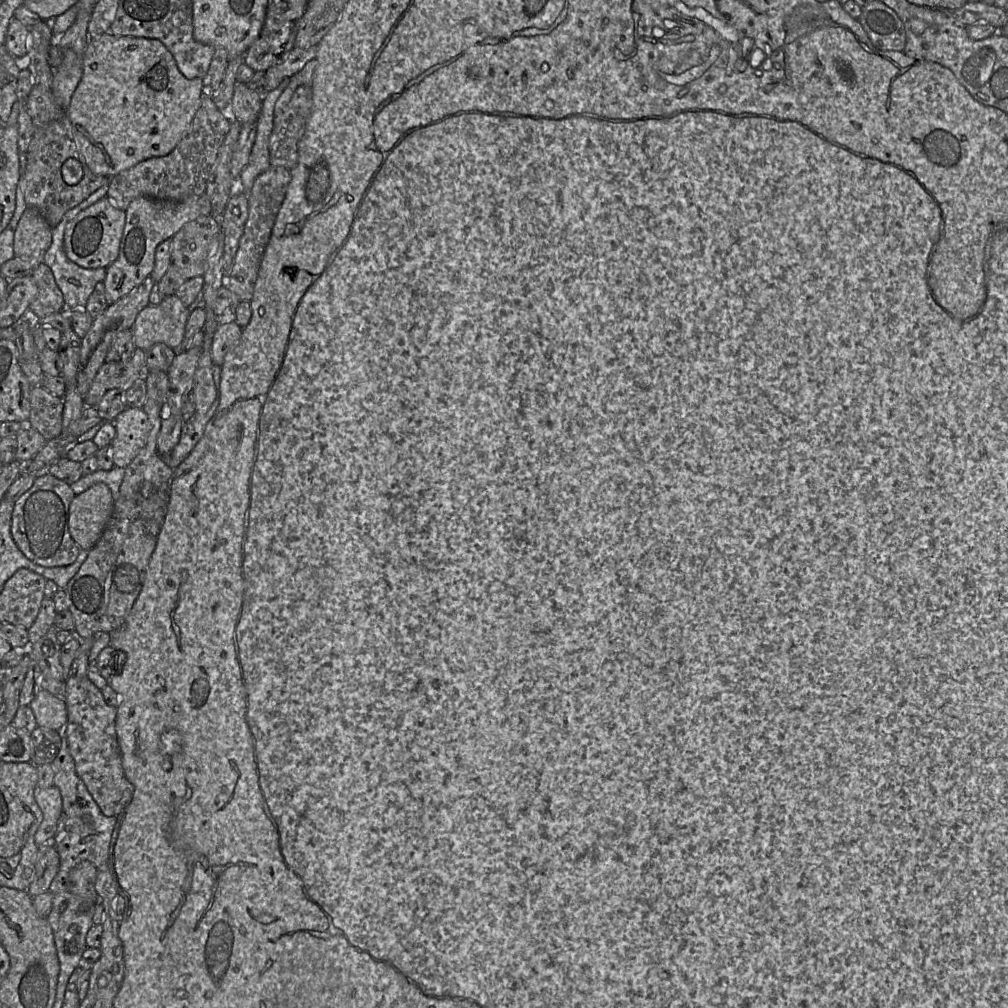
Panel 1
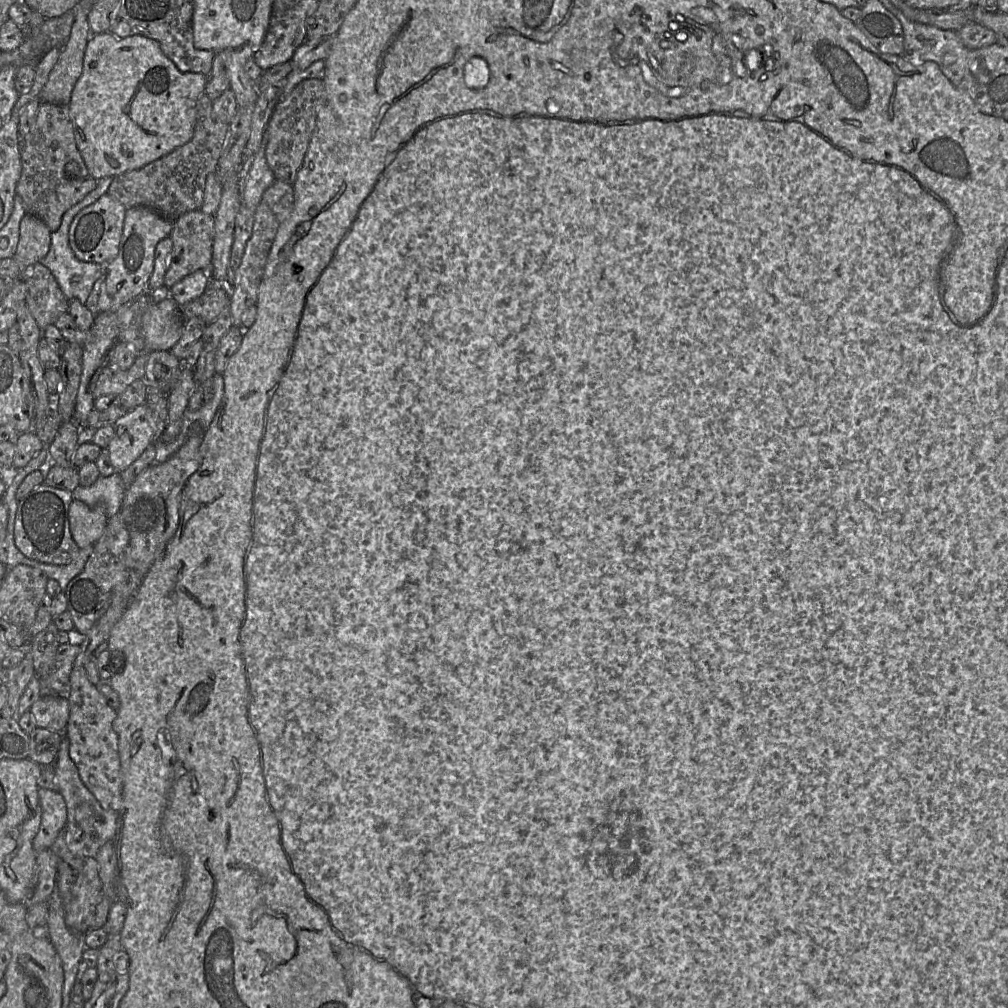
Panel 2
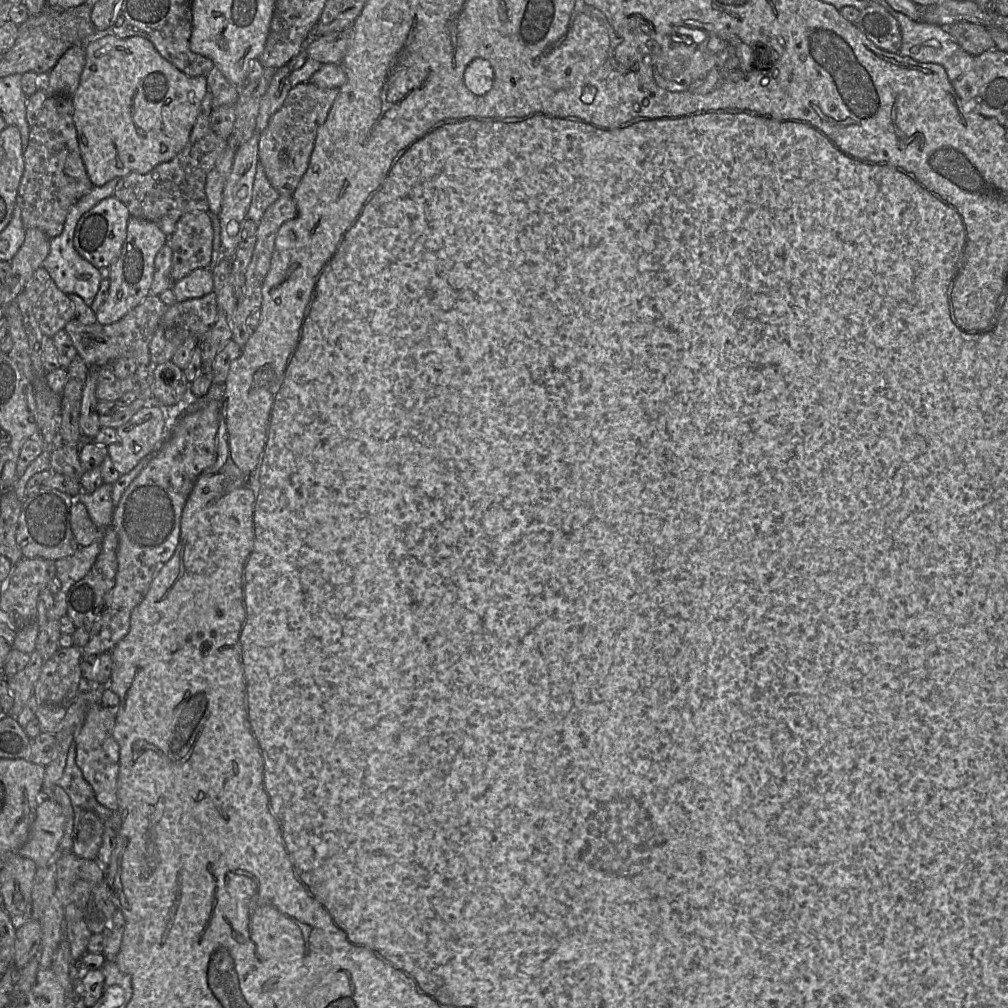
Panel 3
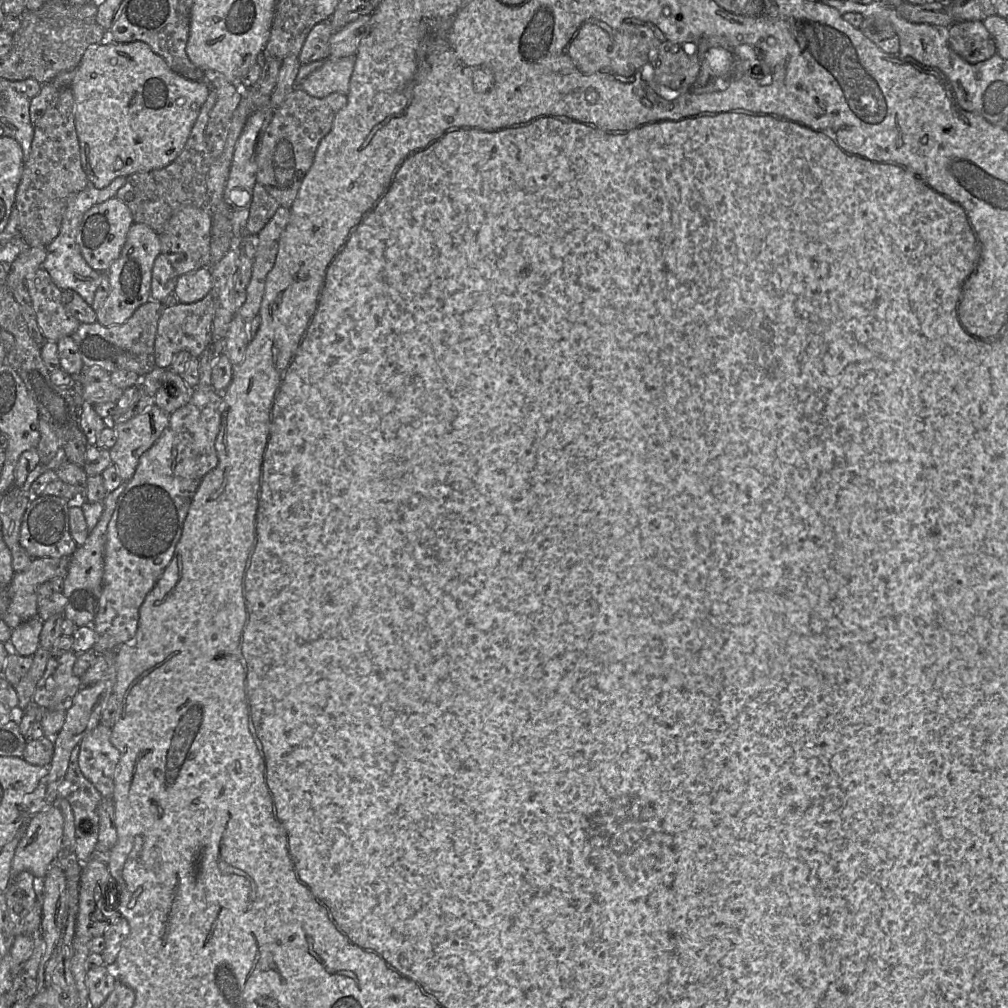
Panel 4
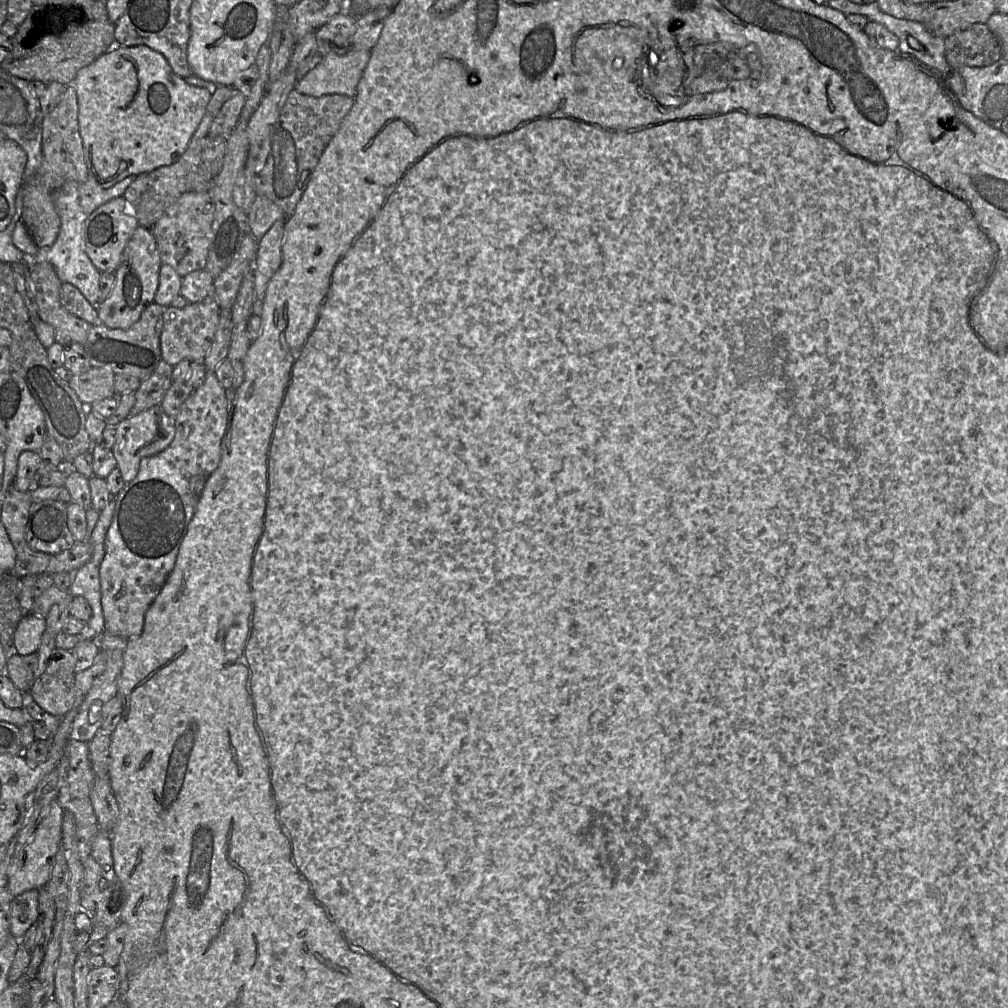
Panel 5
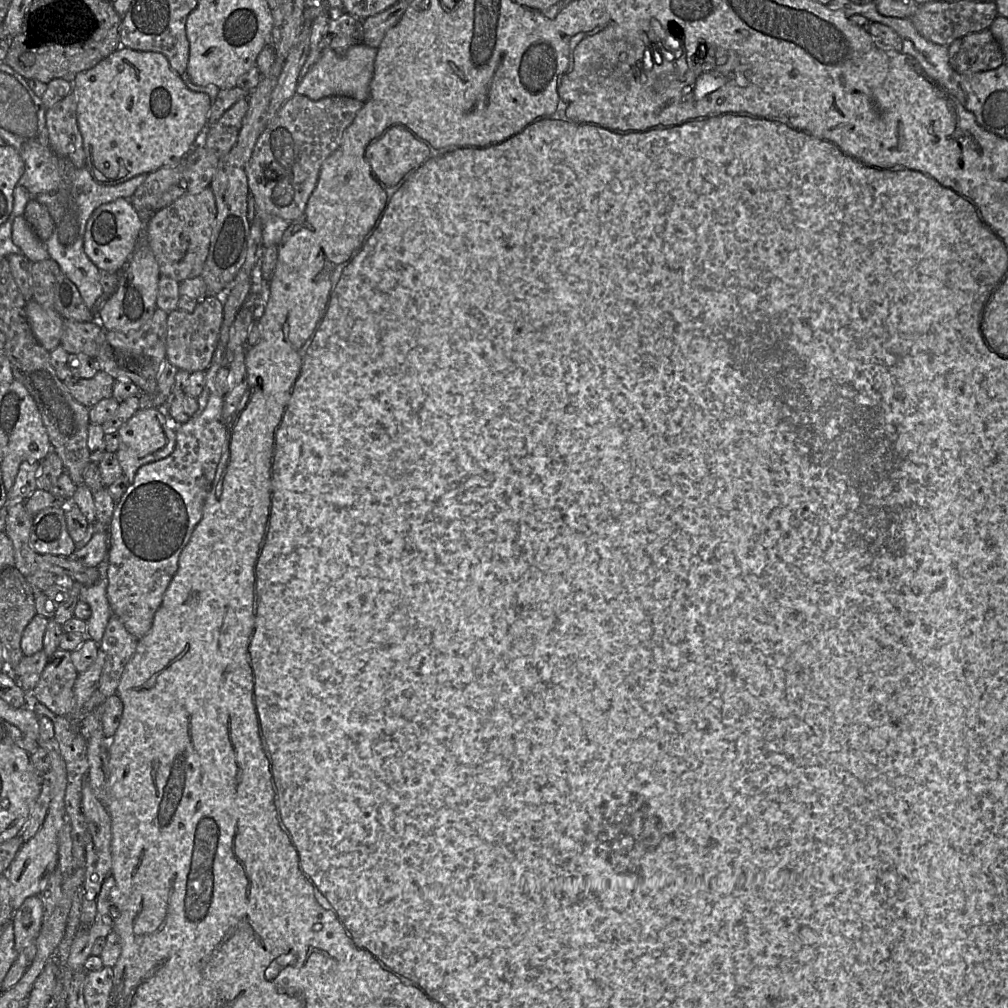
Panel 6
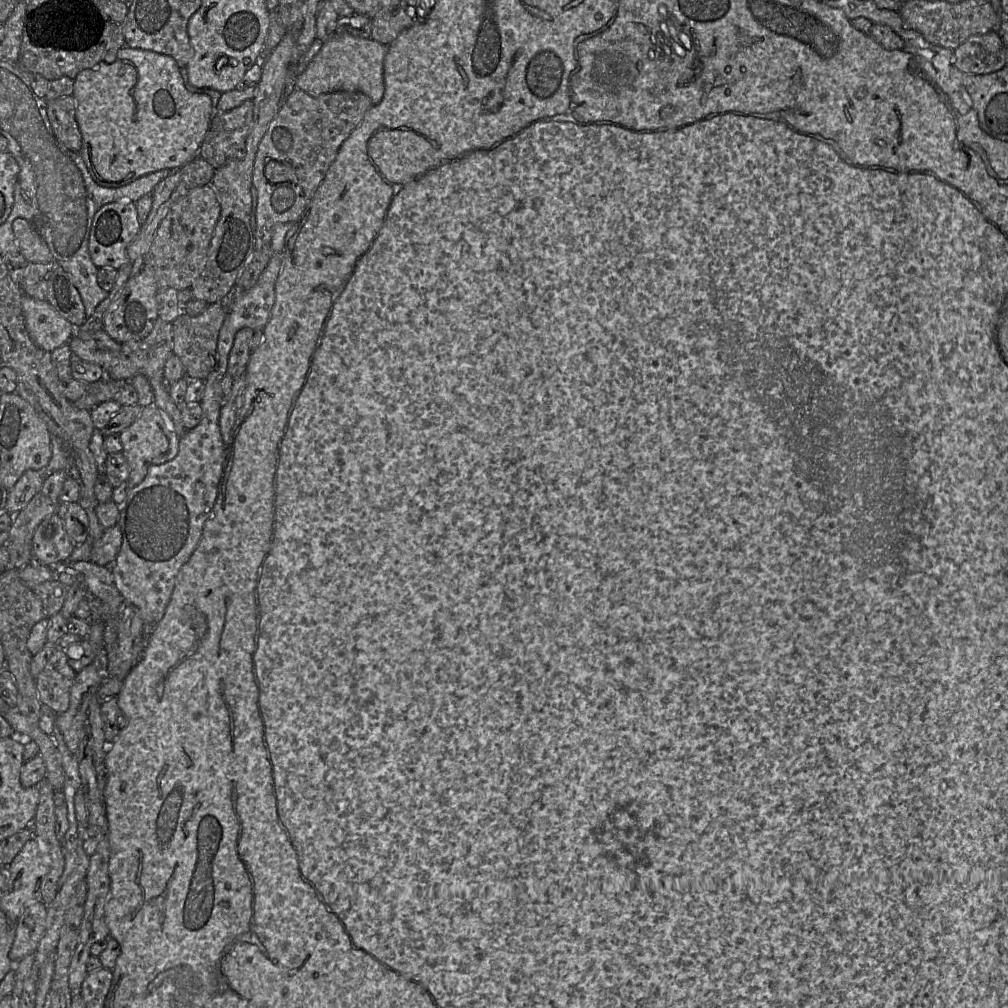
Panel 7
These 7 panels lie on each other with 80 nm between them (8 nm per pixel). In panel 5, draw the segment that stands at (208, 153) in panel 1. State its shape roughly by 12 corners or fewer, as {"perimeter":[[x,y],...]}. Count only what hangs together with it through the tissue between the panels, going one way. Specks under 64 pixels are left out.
{"perimeter":[[217,86],[186,151],[138,175],[123,197],[151,229],[184,193],[209,191],[201,140],[233,86]]}

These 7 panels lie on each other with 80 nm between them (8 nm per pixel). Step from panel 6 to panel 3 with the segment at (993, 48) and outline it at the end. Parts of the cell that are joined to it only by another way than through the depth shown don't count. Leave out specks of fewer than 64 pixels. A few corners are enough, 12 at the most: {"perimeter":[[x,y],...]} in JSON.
{"perimeter":[[958,22],[947,27],[952,38],[977,56],[996,48],[988,29]]}

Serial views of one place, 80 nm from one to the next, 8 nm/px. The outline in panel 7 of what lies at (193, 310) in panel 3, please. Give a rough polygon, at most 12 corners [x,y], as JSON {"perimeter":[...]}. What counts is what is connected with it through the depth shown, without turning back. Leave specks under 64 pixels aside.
{"perimeter":[[222,303],[172,324],[172,353],[188,379],[216,366]]}

